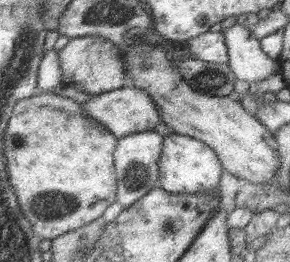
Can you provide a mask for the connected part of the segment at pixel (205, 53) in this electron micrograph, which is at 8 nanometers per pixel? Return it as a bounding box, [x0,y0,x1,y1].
[188,29,230,64]

